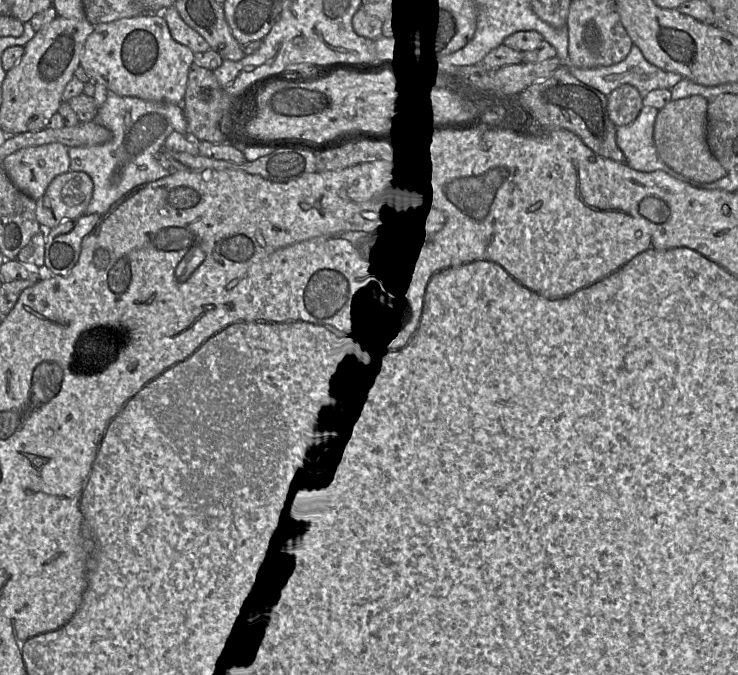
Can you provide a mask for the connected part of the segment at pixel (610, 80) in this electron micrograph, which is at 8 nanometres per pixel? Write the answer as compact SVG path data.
M635 44L631 47L631 50L626 58L620 62L610 66L599 66L589 69L578 68L572 64L568 64L569 71L579 81L586 85L593 87L608 96L614 89L623 84L630 84L638 89L641 96L644 97L651 90L657 88L671 89L677 82L683 77L675 72L665 71L653 64L651 64L642 54L639 47Z

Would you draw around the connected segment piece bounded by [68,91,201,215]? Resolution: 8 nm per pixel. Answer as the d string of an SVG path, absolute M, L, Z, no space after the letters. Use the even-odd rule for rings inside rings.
M108 91L107 99L98 107L94 121L111 132L111 139L97 146L68 149L70 170L83 171L93 181L92 199L85 214L103 215L134 188L170 175L173 170L164 169L158 163L157 155L172 132L181 133L193 143L201 142L187 134L182 104L154 103L136 97L118 96Z

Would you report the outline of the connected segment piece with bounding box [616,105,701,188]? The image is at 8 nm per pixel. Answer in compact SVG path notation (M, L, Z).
M643 105L632 123L617 127L616 142L625 155L627 165L641 172L662 170L673 178L700 188L701 183L678 173L658 156L653 139L657 113L655 107Z

